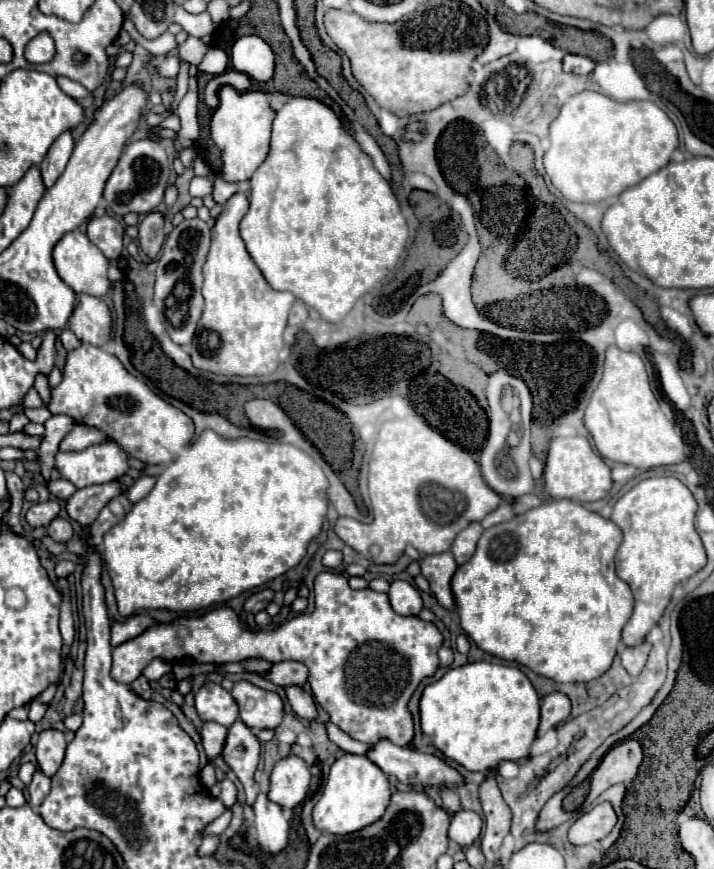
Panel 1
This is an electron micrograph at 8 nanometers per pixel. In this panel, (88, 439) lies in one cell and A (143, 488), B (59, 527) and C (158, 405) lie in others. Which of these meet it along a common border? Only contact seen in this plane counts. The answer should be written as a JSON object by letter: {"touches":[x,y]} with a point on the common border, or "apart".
{"A":"apart","B":"apart","C":{"touches":[94,427]}}

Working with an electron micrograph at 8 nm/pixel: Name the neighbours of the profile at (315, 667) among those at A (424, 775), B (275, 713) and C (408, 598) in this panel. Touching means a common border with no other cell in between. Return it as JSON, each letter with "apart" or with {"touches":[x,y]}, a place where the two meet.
{"A":{"touches":[390,741]},"B":"apart","C":{"touches":[395,611]}}

